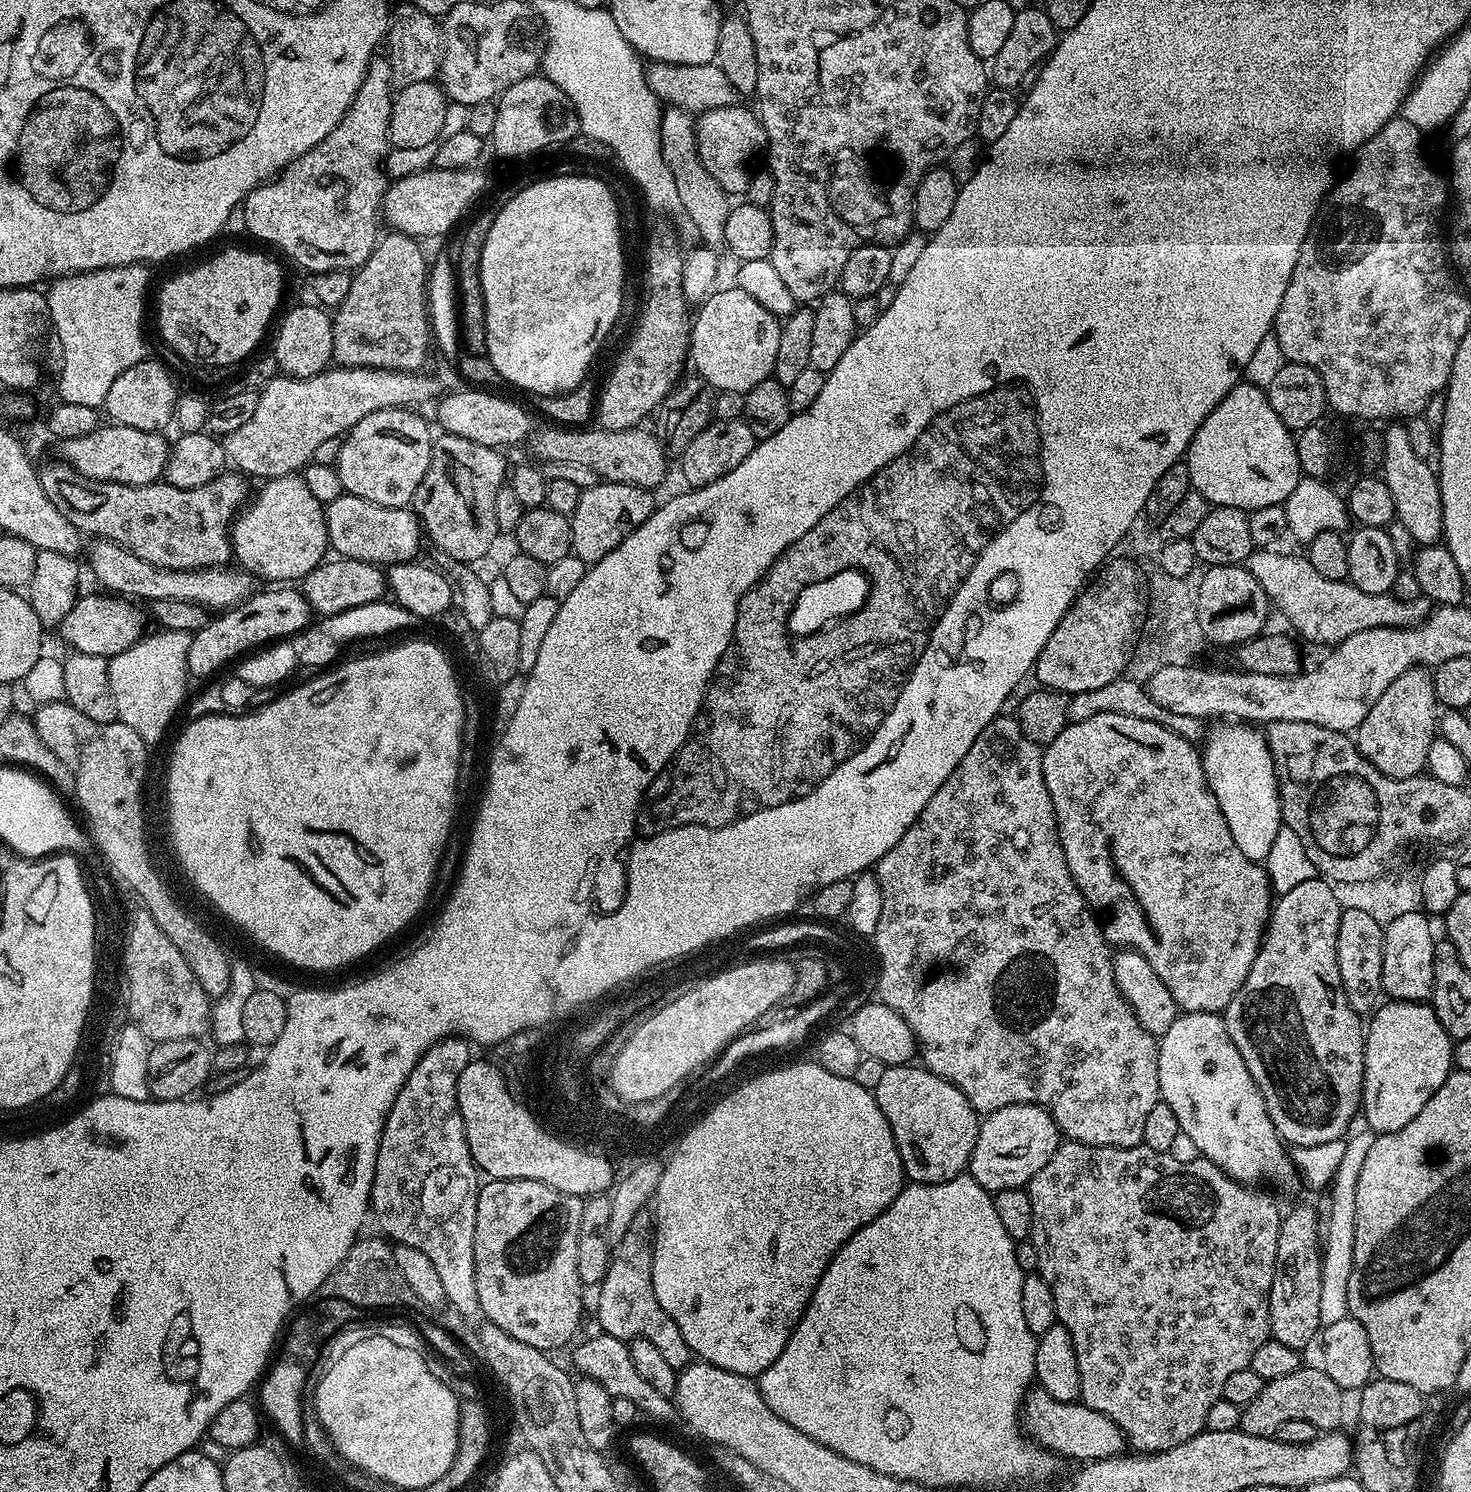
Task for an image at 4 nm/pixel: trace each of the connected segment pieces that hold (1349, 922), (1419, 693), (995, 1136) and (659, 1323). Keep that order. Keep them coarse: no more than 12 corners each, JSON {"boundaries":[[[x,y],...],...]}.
{"boundaries":[[[1345,907],[1338,958],[1350,1008],[1369,1015],[1383,988],[1383,925]],[[1433,673],[1398,674],[1356,727],[1390,778],[1419,776],[1438,738]],[[1039,1104],[980,1120],[967,1171],[993,1194],[1024,1188],[1062,1143]],[[639,1212],[598,1285],[599,1331],[693,1363],[652,1281],[654,1216]]]}

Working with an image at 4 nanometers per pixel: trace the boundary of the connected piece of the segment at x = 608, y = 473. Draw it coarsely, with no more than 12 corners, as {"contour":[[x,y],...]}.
{"contour":[[647,427],[533,431],[537,461],[656,490],[670,460]]}

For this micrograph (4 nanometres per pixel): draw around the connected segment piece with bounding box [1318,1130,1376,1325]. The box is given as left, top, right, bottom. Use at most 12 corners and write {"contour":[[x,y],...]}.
{"contour":[[1353,1131],[1338,1152],[1320,1257],[1321,1325],[1349,1316],[1358,1174],[1376,1141]]}

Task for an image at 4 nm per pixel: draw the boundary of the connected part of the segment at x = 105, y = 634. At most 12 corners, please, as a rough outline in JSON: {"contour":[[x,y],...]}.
{"contour":[[77,595],[58,625],[73,653],[111,658],[146,635],[131,599]]}

